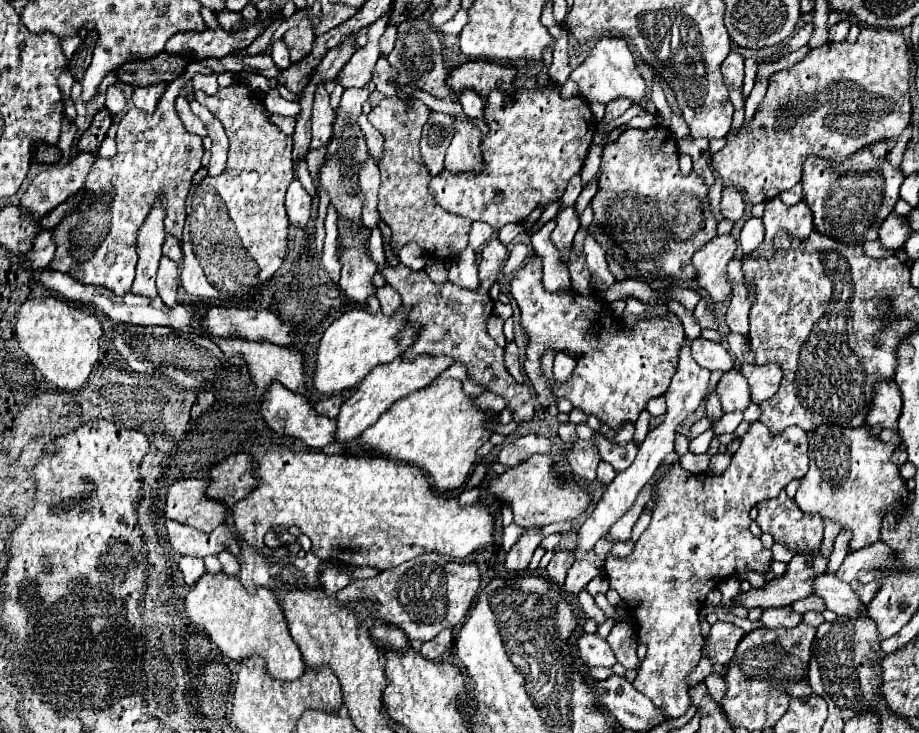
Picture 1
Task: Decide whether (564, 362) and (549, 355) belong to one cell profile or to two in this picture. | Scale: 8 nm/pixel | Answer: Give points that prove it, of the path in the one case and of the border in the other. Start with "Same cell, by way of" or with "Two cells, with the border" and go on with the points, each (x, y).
Two cells, with the border (555, 381), (555, 374), (553, 374), (553, 364), (555, 361), (556, 353)

